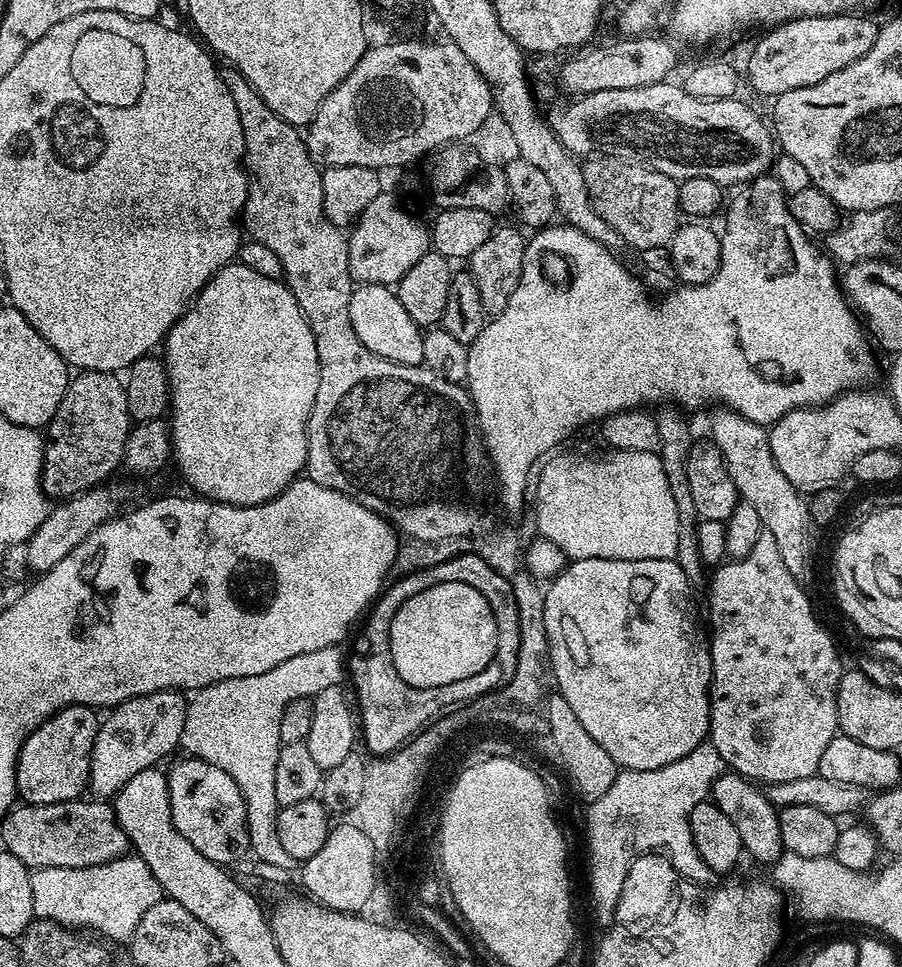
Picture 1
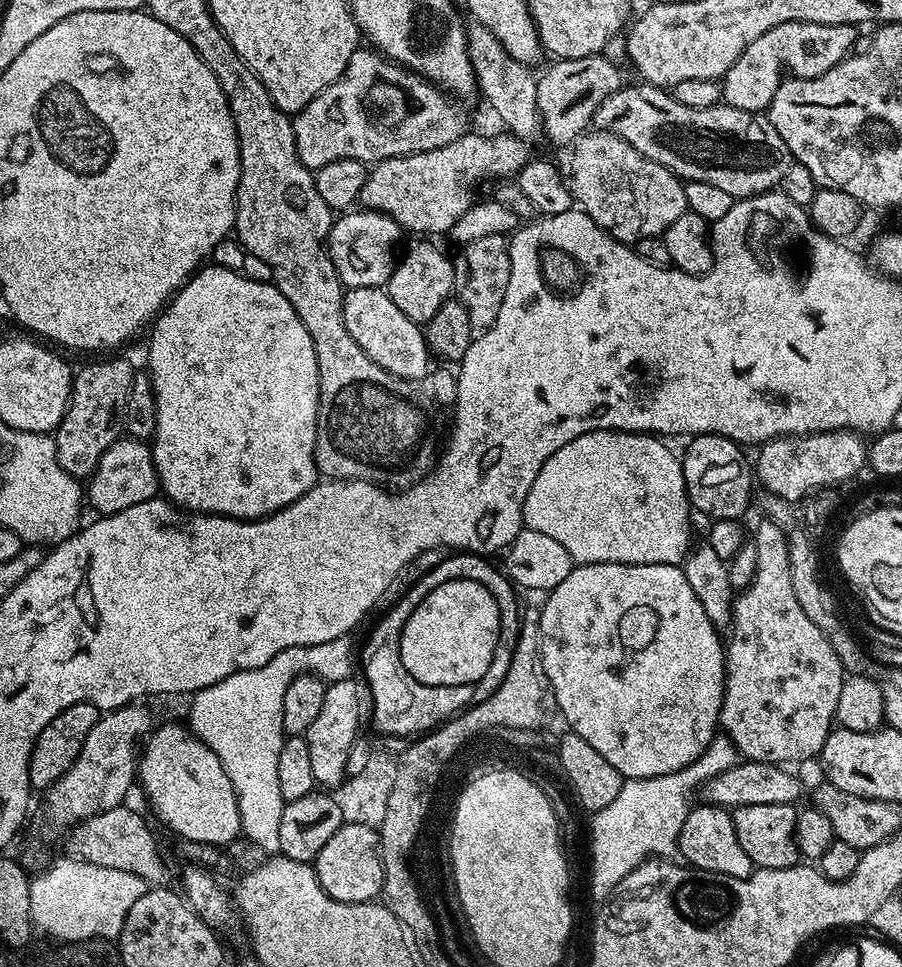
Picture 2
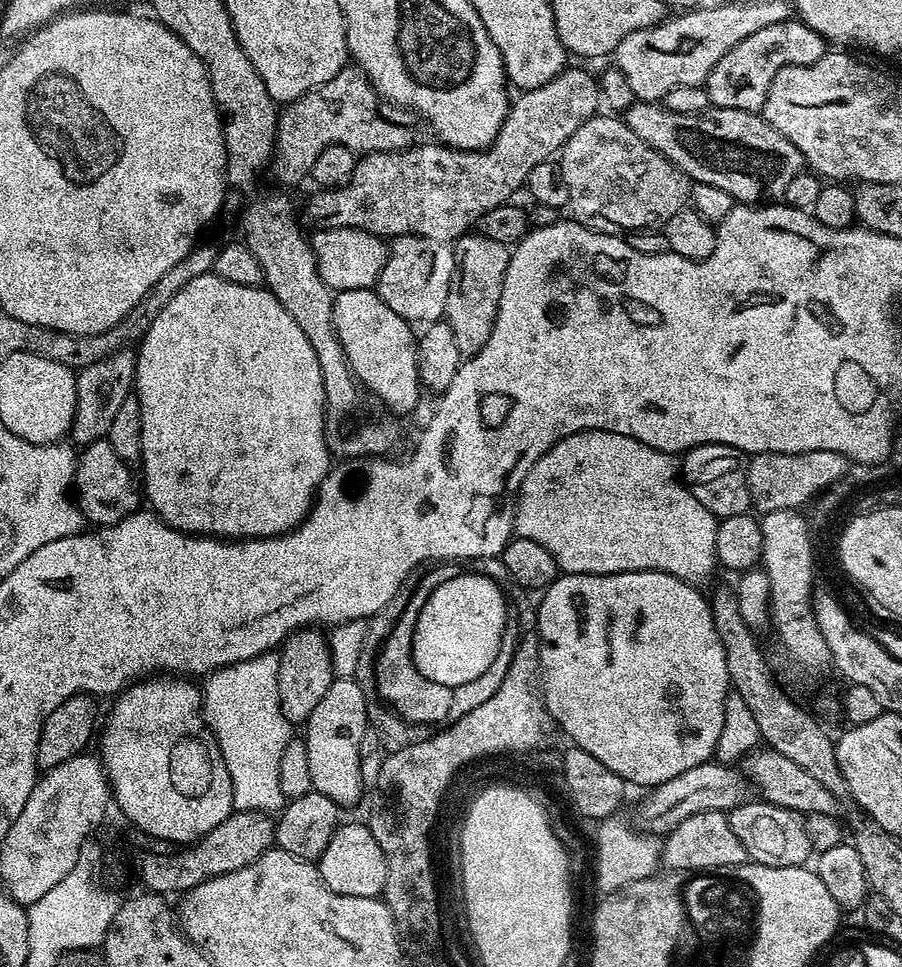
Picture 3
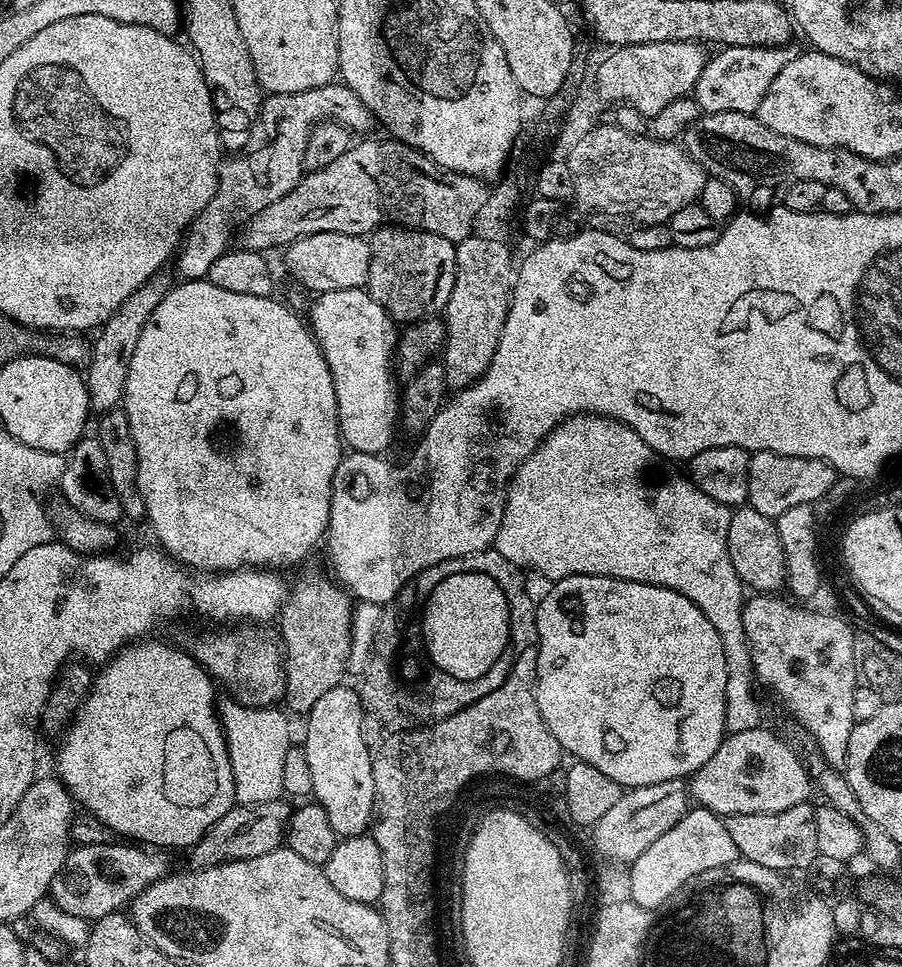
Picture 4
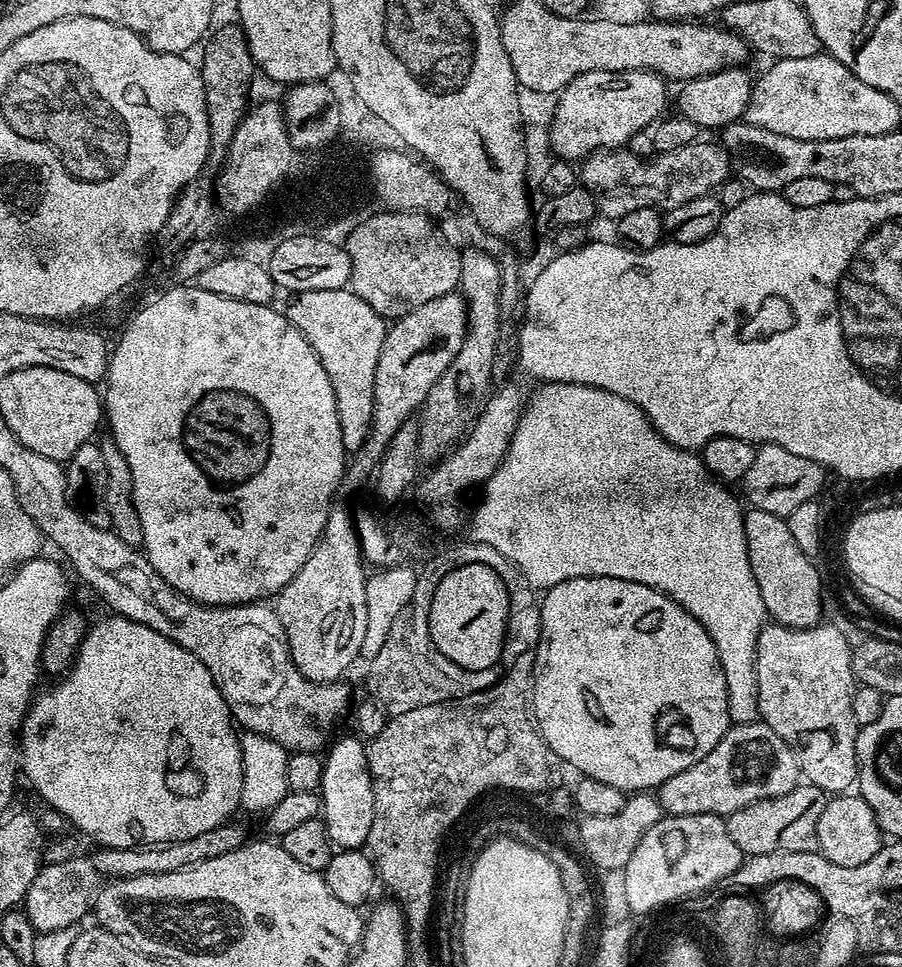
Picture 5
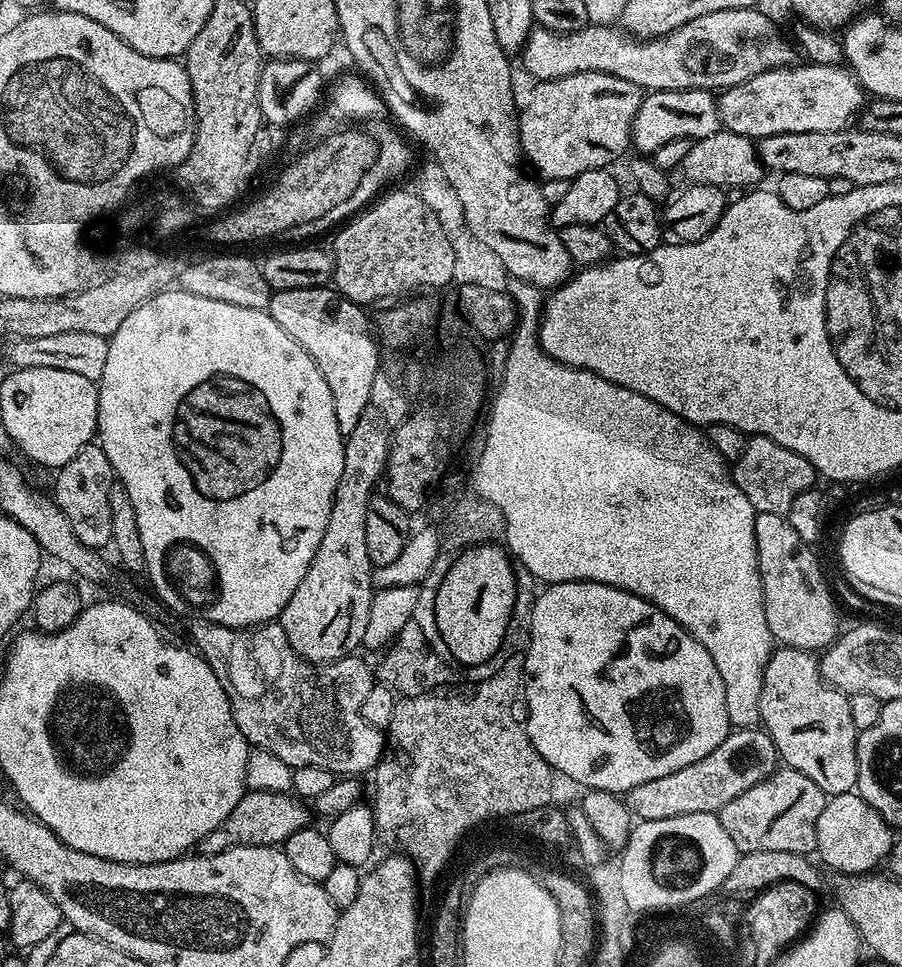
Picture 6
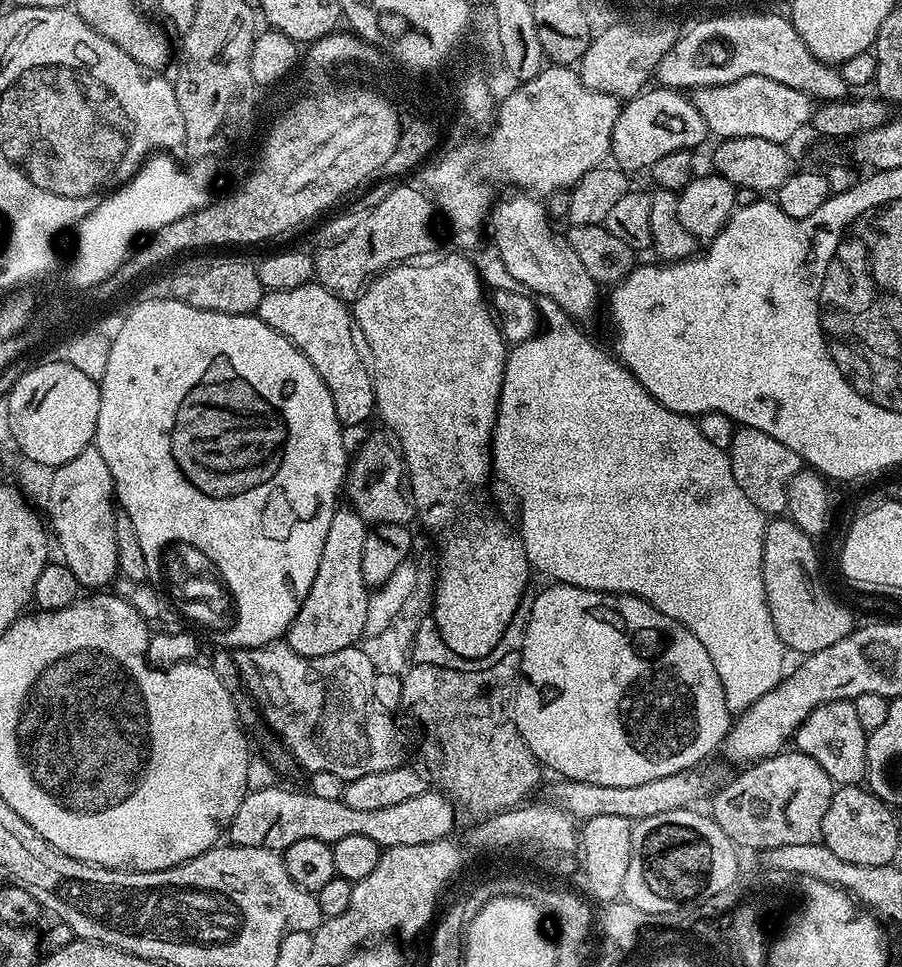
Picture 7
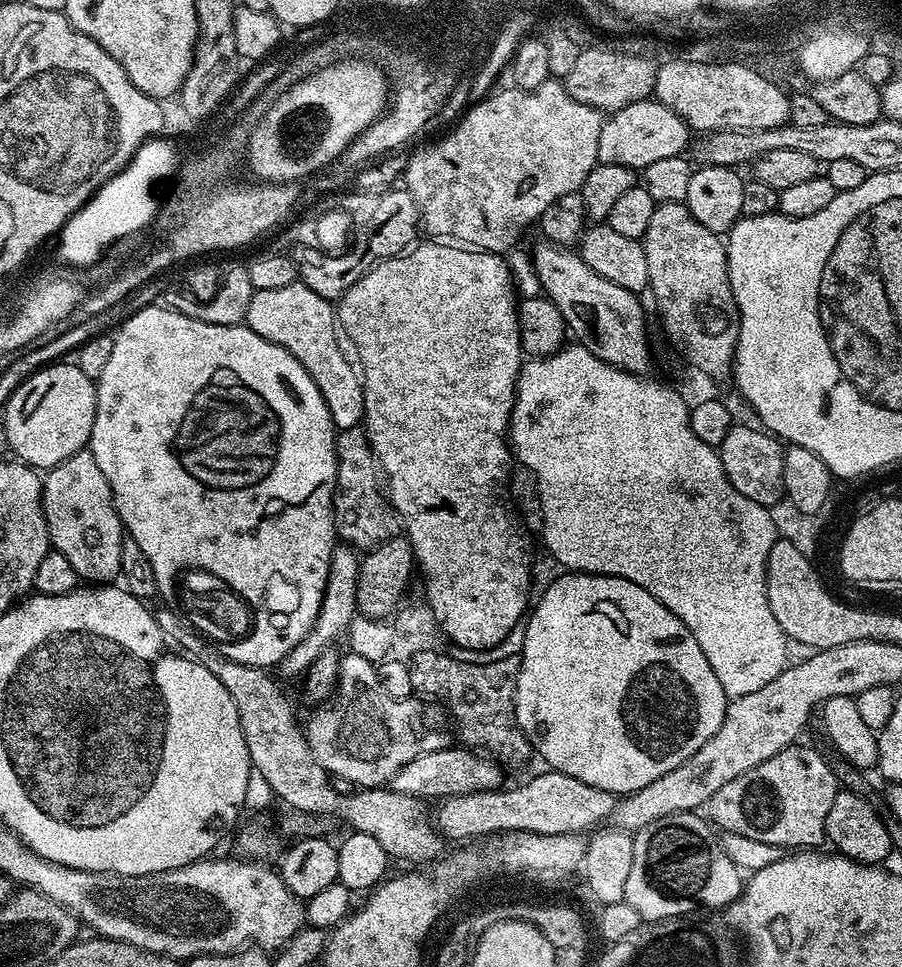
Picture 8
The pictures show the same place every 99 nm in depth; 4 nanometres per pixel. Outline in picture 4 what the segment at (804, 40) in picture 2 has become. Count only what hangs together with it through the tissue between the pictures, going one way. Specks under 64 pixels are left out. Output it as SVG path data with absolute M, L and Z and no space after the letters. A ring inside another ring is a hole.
M762 46L721 47L720 52L709 55L704 63L702 74L698 74L698 82L694 89L694 98L698 102L701 113L710 112L746 112L755 114L762 98L766 98L766 90L770 90L770 82L778 78L782 66L794 62L798 55L792 46L779 48L763 48Z

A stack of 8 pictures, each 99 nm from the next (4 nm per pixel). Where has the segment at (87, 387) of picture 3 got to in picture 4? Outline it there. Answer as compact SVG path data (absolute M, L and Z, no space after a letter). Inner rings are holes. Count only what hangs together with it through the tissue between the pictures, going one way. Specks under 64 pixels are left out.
M164 270L154 273L141 288L130 294L130 298L126 298L126 302L122 302L122 306L118 306L118 310L114 310L114 314L110 314L107 322L101 324L95 333L96 341L91 341L86 365L88 406L93 413L109 412L123 401L130 358L134 358L134 346L138 346L142 326L146 326L150 314L154 314L154 306L158 306L158 302L162 302L164 295L174 286L173 277L166 273Z

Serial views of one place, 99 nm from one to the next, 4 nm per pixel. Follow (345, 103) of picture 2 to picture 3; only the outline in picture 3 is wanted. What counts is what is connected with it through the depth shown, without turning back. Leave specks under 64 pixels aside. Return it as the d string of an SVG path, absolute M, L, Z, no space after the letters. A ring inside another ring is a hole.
M345 66L330 82L322 82L322 86L312 88L305 96L300 96L297 100L292 100L279 109L276 118L276 147L271 171L276 171L276 176L284 184L296 184L300 179L307 177L312 171L315 159L326 146L344 144L350 151L357 154L367 154L369 152L401 152L403 148L413 147L412 132L404 124L395 124L392 120L387 120L380 113L381 101L376 95L375 88L368 82L367 76L355 66Z

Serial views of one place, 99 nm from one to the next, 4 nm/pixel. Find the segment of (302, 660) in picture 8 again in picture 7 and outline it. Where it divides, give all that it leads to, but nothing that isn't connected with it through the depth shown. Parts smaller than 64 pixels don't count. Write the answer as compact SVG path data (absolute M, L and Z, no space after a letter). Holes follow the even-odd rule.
M350 506L337 507L326 534L326 546L322 546L322 559L318 562L318 574L314 574L314 586L306 594L294 622L290 622L286 643L300 656L313 657L334 654L343 648L353 647L365 635L366 614L370 589L362 578L362 542L366 542L369 525Z

